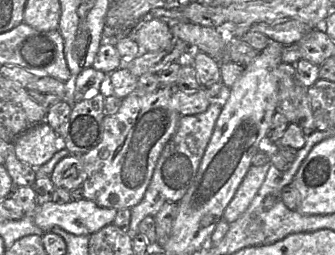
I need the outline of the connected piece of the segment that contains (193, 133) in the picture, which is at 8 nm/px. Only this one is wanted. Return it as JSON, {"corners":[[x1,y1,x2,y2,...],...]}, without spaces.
{"corners":[[211,103,202,113,180,116,178,128,161,152,144,197,130,208,131,218,127,233,131,238,139,232,139,224,146,216,155,217,165,204,179,203,186,194,197,175,223,105]]}

